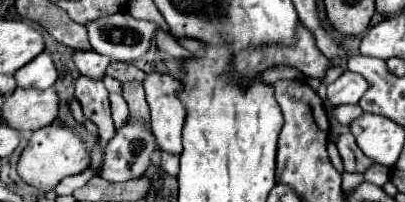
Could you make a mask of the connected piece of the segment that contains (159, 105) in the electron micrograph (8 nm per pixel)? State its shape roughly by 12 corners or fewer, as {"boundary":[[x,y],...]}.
{"boundary":[[151,73],[143,87],[159,147],[181,153],[183,85]]}

